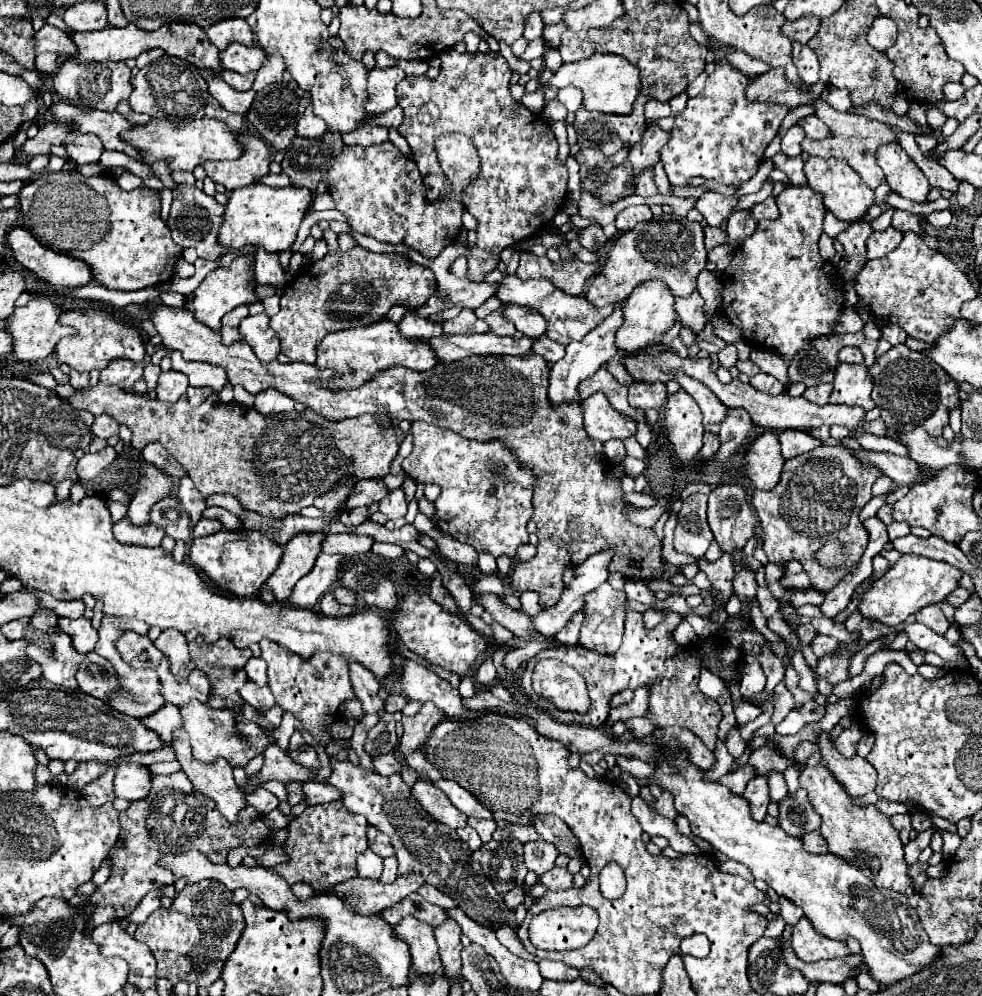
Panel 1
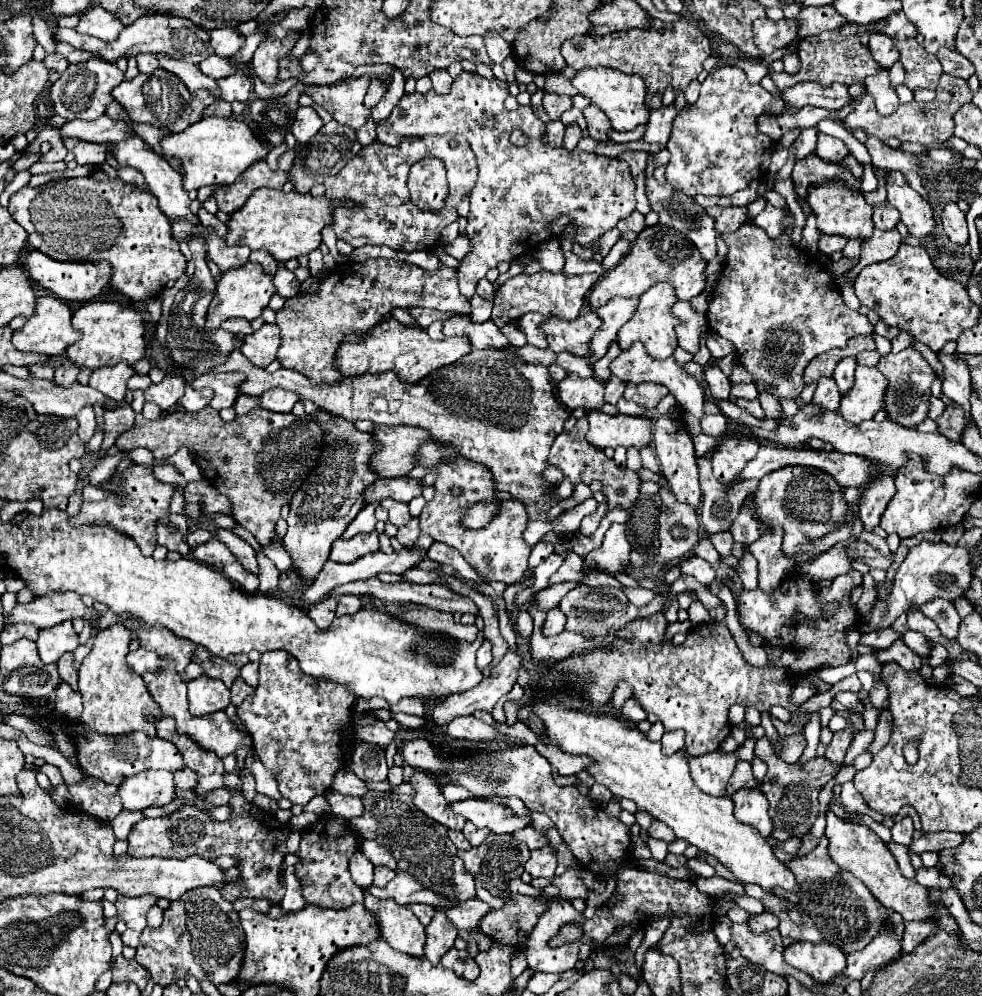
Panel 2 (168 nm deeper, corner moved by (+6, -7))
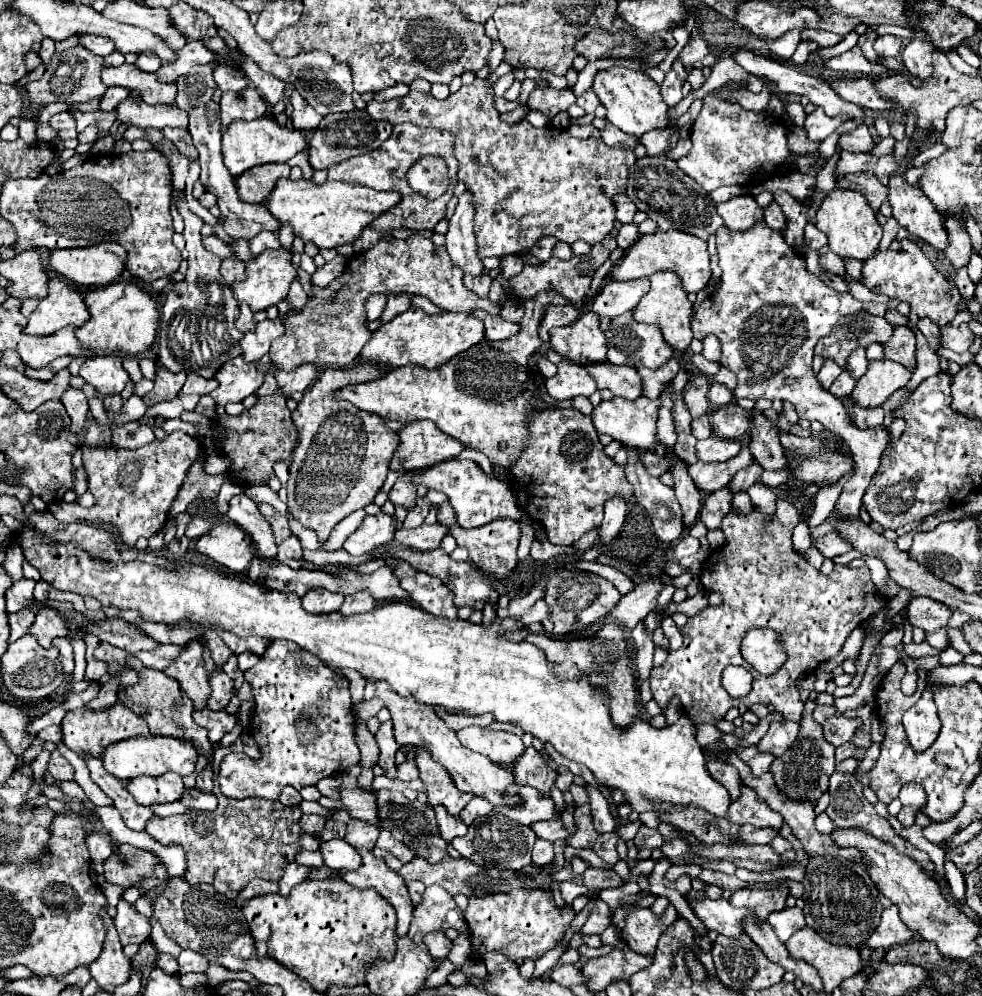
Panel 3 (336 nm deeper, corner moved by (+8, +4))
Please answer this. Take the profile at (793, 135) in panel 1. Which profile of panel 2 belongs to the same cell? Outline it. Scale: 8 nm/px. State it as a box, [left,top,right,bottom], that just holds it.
[795,127,817,159]

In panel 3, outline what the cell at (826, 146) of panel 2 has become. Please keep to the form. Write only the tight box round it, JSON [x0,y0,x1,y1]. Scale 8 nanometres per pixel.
[837,126,875,152]

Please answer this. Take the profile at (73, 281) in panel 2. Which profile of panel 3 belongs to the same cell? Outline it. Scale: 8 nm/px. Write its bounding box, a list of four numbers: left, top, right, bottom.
[49,242,125,286]

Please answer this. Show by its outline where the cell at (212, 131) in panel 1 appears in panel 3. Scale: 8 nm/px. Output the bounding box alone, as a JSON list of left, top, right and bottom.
[221,118,307,176]

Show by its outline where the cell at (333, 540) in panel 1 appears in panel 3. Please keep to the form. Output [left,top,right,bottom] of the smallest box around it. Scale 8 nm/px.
[343,512,395,556]

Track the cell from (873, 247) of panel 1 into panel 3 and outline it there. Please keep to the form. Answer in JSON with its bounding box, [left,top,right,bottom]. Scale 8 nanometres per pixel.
[877,216,899,250]

